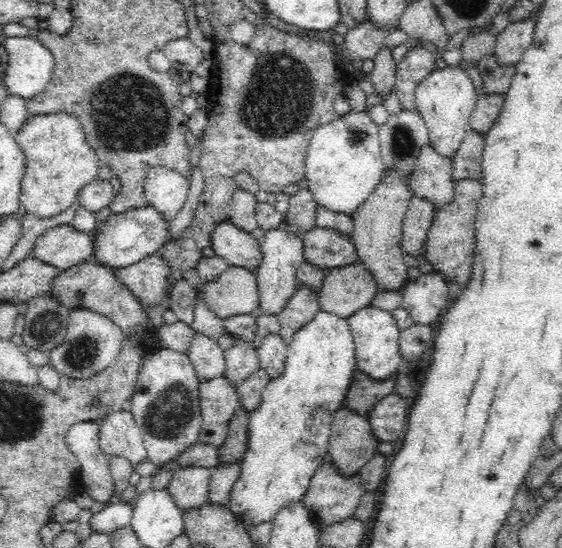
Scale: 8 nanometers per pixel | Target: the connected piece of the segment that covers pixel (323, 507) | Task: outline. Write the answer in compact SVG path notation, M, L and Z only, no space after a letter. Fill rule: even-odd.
M327 461L315 471L310 489L301 501L311 507L323 527L339 523L356 514L359 501L366 493L361 480L359 473L347 477Z

